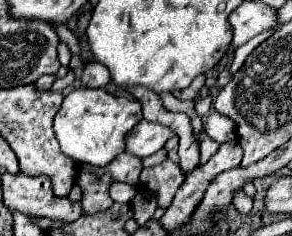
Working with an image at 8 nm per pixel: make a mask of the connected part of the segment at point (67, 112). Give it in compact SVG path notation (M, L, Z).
M81 87L65 97L59 113L55 115L55 135L61 143L61 151L75 163L109 165L119 153L125 151L127 131L131 131L141 119L139 101L115 97L105 89Z

